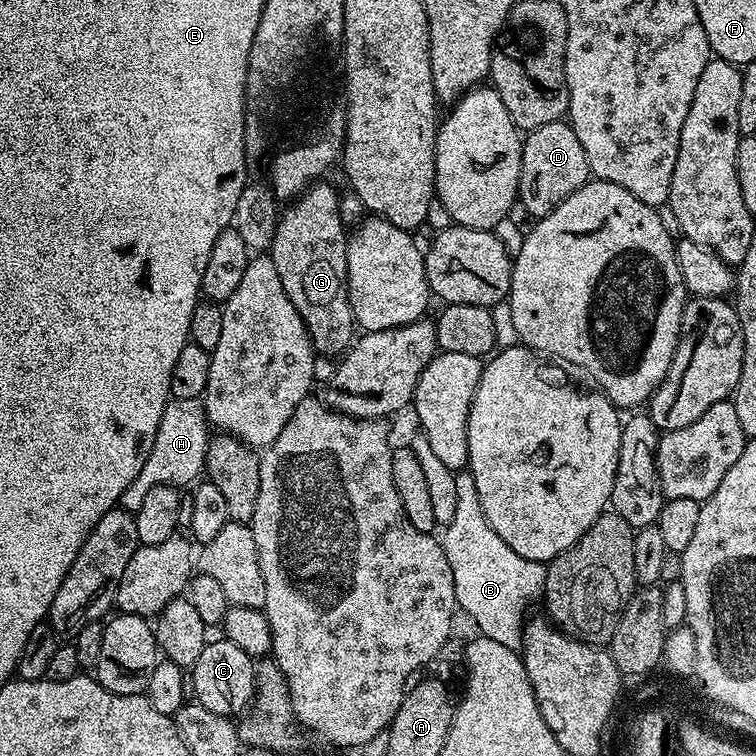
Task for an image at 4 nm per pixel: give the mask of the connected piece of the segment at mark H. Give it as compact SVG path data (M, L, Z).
M169 399L159 423L158 434L154 438L154 446L148 452L147 460L138 476L120 495L119 507L134 514L142 506L147 492L154 486L170 484L182 488L185 487L184 484L195 483L205 471L209 439L210 425L203 399Z

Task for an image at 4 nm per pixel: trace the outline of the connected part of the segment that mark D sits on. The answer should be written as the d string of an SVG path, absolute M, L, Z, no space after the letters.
M564 120L546 122L546 126L538 126L523 137L523 142L518 204L519 207L524 207L532 218L539 218L550 214L554 206L566 202L566 198L570 198L574 190L588 183L590 173L586 150L582 150L582 142L578 142L578 134L574 134L572 125Z

